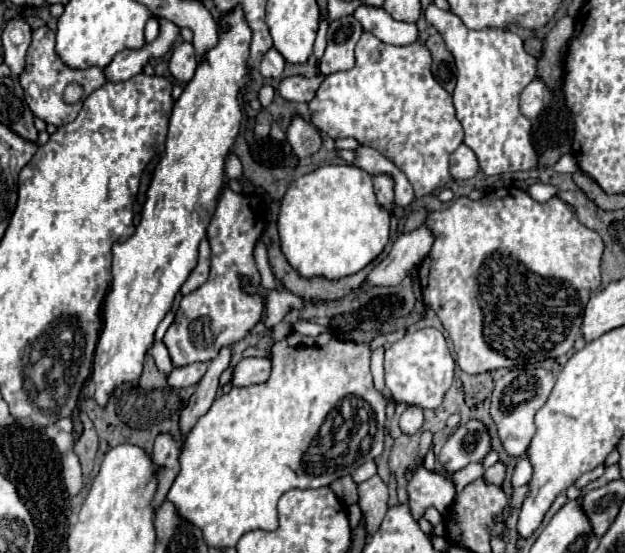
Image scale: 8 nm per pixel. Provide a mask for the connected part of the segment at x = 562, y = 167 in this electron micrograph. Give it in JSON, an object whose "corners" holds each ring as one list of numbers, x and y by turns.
{"corners":[[567,155,567,157,561,157,561,161,557,161,553,169,557,173,575,173,575,171,579,171,579,165,573,159,573,155]]}

